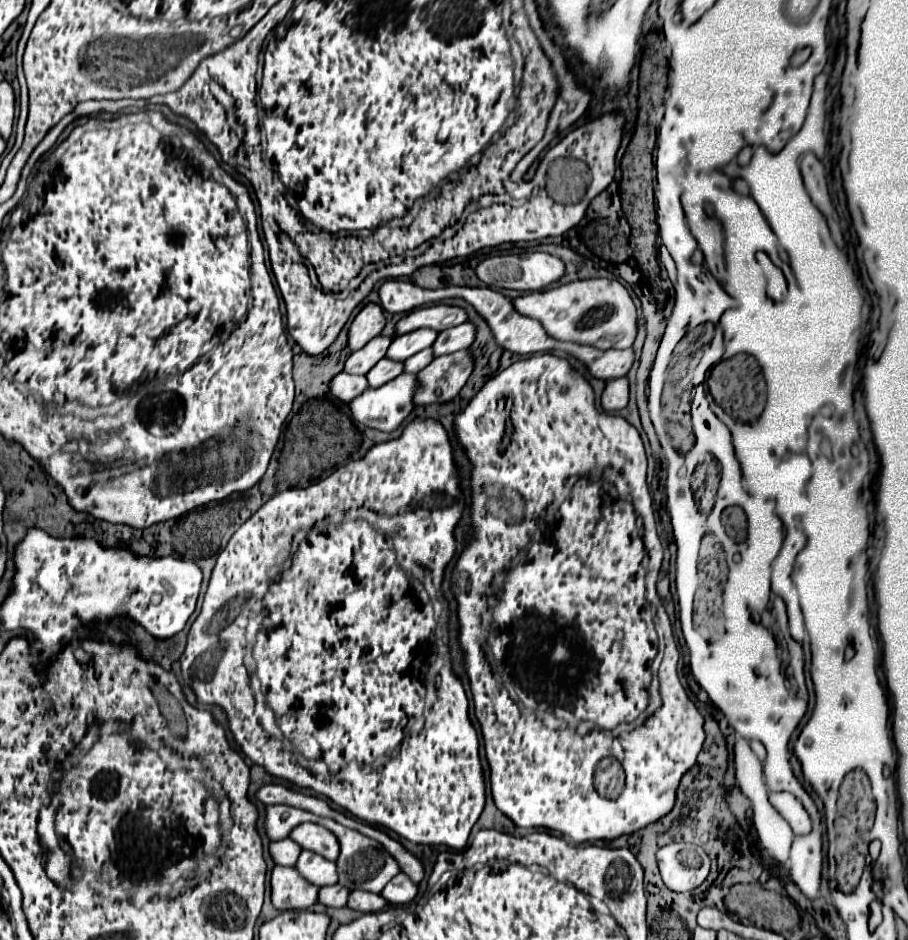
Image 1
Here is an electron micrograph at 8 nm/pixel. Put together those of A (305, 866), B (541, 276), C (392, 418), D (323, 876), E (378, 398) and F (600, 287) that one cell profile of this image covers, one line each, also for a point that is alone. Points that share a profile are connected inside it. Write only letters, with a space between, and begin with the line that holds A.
A D
B
C E
F

